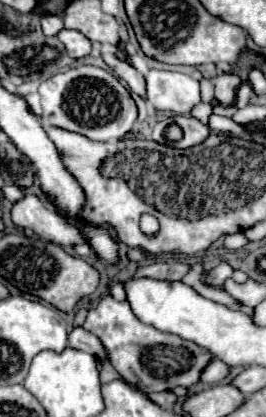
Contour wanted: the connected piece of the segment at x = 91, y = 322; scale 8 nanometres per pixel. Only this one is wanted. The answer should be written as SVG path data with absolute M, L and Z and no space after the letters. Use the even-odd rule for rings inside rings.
M105 295L95 309L89 309L83 329L101 339L103 347L109 351L109 363L123 375L127 383L135 383L143 393L167 391L177 385L191 387L199 381L201 367L205 367L205 363L211 359L203 347L141 323L133 315L127 301L119 303L111 295ZM157 347L163 347L165 351L151 351Z

